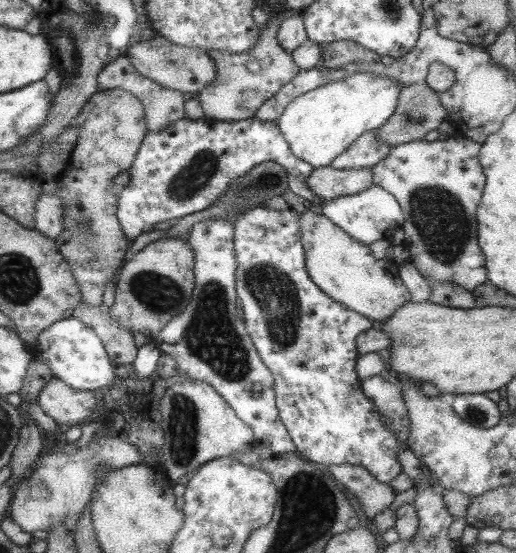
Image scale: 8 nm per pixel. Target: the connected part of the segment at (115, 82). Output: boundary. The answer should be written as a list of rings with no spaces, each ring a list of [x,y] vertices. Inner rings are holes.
[[[125,55],[110,61],[97,75],[97,80],[100,90],[120,88],[137,96],[145,104],[146,123],[149,124],[148,127],[152,132],[161,131],[173,122],[185,117],[185,103],[187,101],[184,99],[184,92],[166,89],[155,81],[143,77],[135,71]]]

